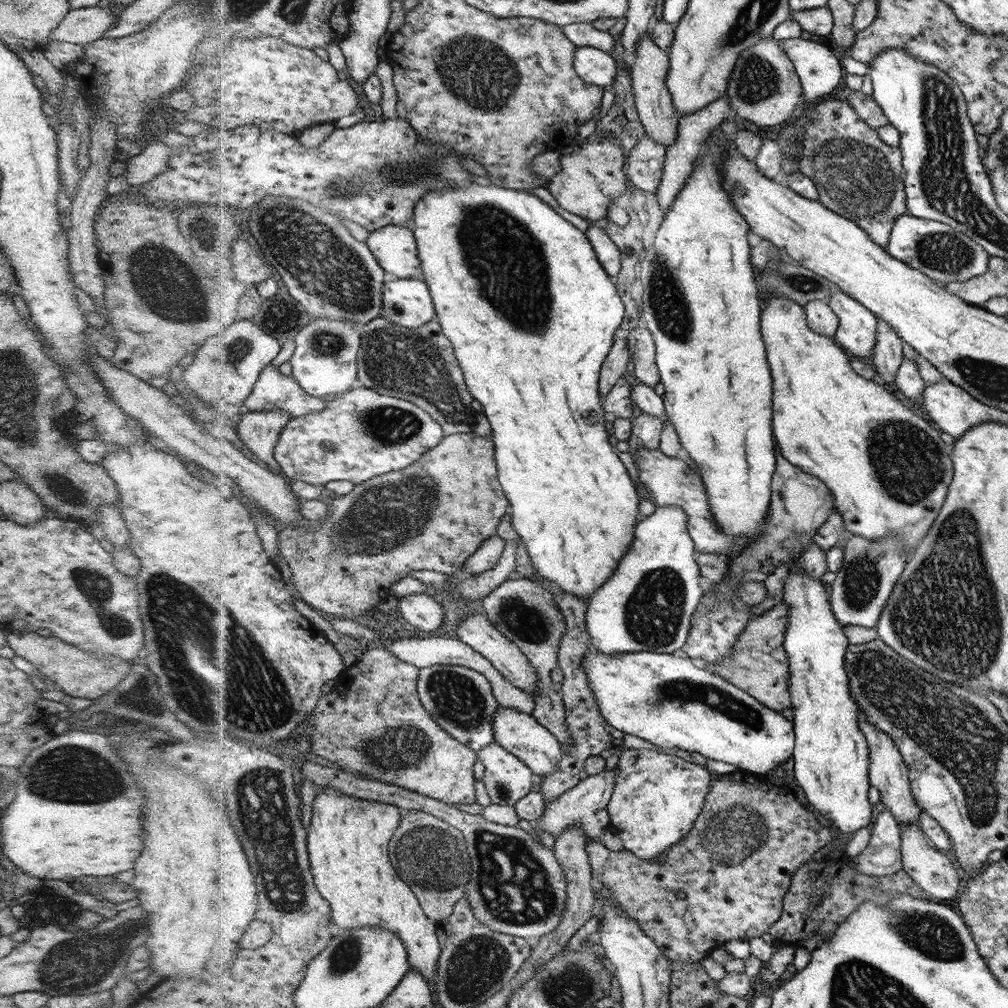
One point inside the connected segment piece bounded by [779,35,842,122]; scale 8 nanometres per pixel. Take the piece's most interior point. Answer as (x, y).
(819, 71)

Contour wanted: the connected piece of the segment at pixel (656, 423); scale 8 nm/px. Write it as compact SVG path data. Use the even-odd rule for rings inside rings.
M643 413L638 416L636 419L632 420L632 430L631 435L627 442L629 443L629 456L628 459L631 460L631 464L633 465L633 461L635 458L633 456L637 453L637 450L640 447L646 447L649 449L658 449L660 444L660 433L663 431L663 422L660 417Z

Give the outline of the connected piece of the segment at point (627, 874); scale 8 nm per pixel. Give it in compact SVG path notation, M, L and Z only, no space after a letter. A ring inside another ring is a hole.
M738 770L735 773L721 774L716 780L712 781L712 790L707 794L704 801L703 810L700 816L695 820L694 828L691 832L679 842L674 848L670 848L666 852L666 856L662 856L660 861L647 861L640 859L631 850L612 851L609 850L600 839L592 839L586 845L586 852L589 858L591 874L596 885L609 888L612 891L613 897L619 902L621 907L633 918L639 922L643 927L646 935L655 939L658 947L667 958L673 963L687 962L688 964L695 964L698 966L701 962L709 956L709 953L716 947L722 947L725 942L734 938L750 938L761 937L762 934L768 932L768 929L775 924L776 921L783 914L783 898L788 892L790 886L790 874L796 872L798 868L806 864L810 860L810 856L818 850L825 851L832 844L833 836L830 828L820 826L814 818L812 812L808 812L794 796L786 784L772 785L768 775L756 774L750 771ZM678 892L684 892L684 898L678 898Z

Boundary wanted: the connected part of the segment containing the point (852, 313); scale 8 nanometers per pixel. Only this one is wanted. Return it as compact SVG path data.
M838 286L826 302L839 318L838 328L833 336L836 342L849 350L854 358L866 361L874 353L880 318Z

